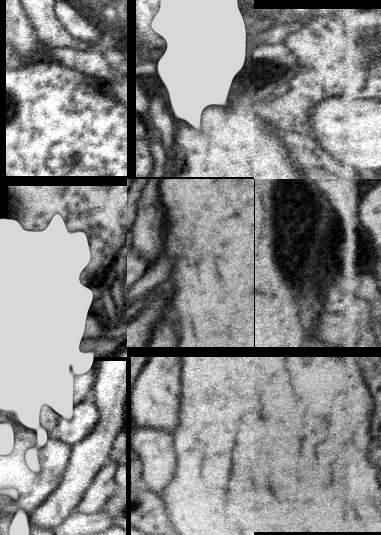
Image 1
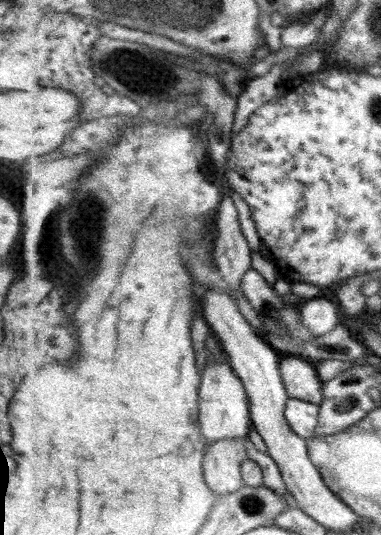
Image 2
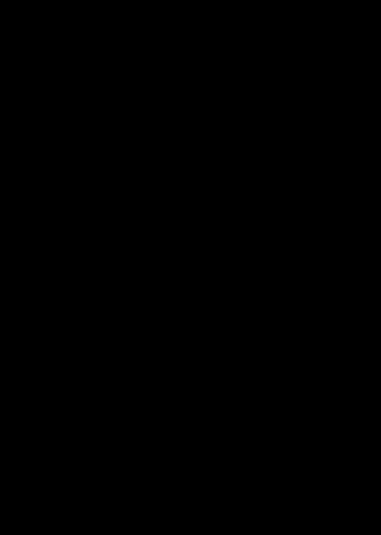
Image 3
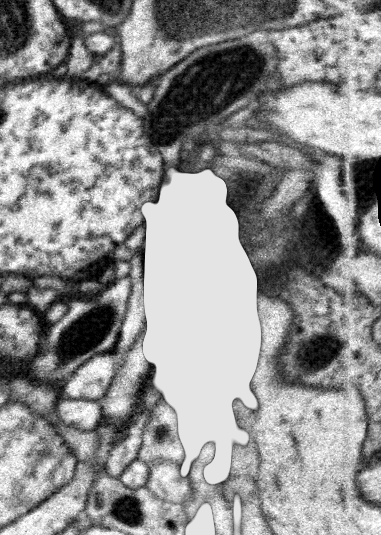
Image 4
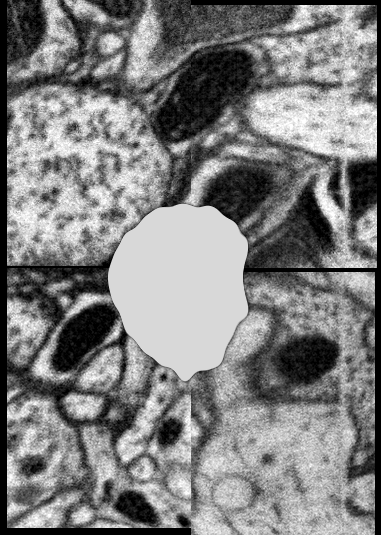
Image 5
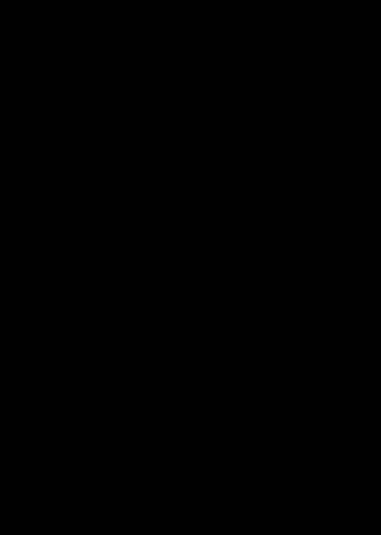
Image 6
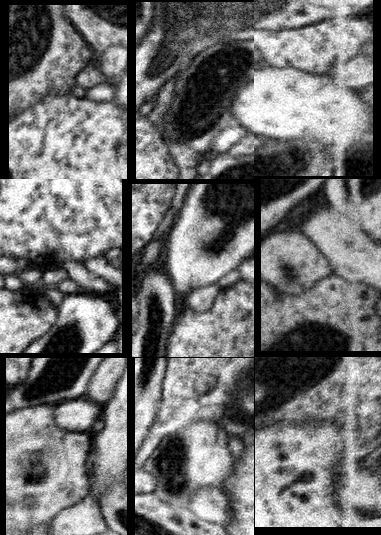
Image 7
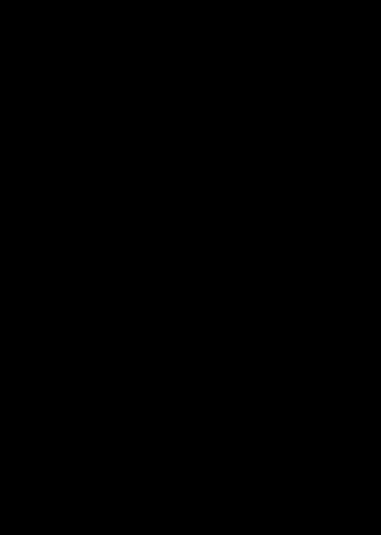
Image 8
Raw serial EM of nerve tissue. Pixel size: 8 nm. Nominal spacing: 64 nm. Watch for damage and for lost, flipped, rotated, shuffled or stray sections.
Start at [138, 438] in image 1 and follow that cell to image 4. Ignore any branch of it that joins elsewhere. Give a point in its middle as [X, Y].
[166, 480]

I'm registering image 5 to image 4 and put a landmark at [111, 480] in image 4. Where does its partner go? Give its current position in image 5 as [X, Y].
[118, 472]

